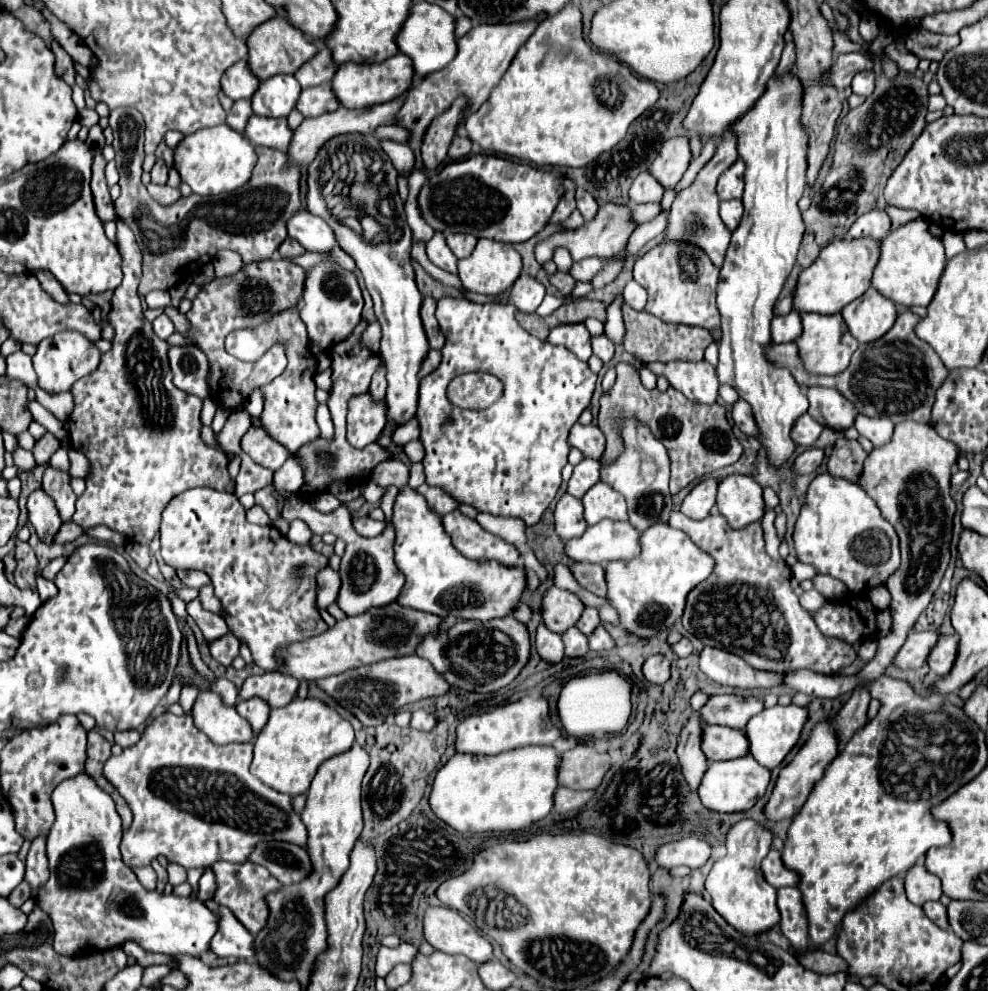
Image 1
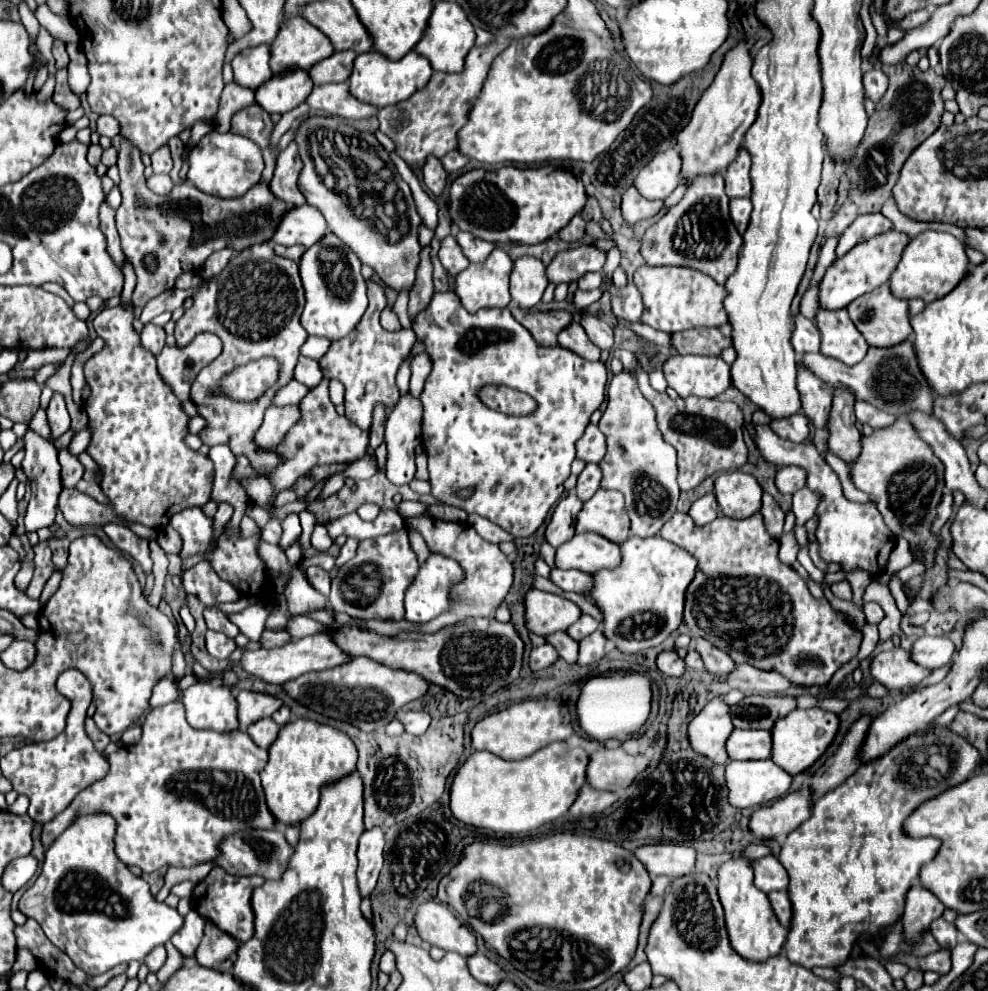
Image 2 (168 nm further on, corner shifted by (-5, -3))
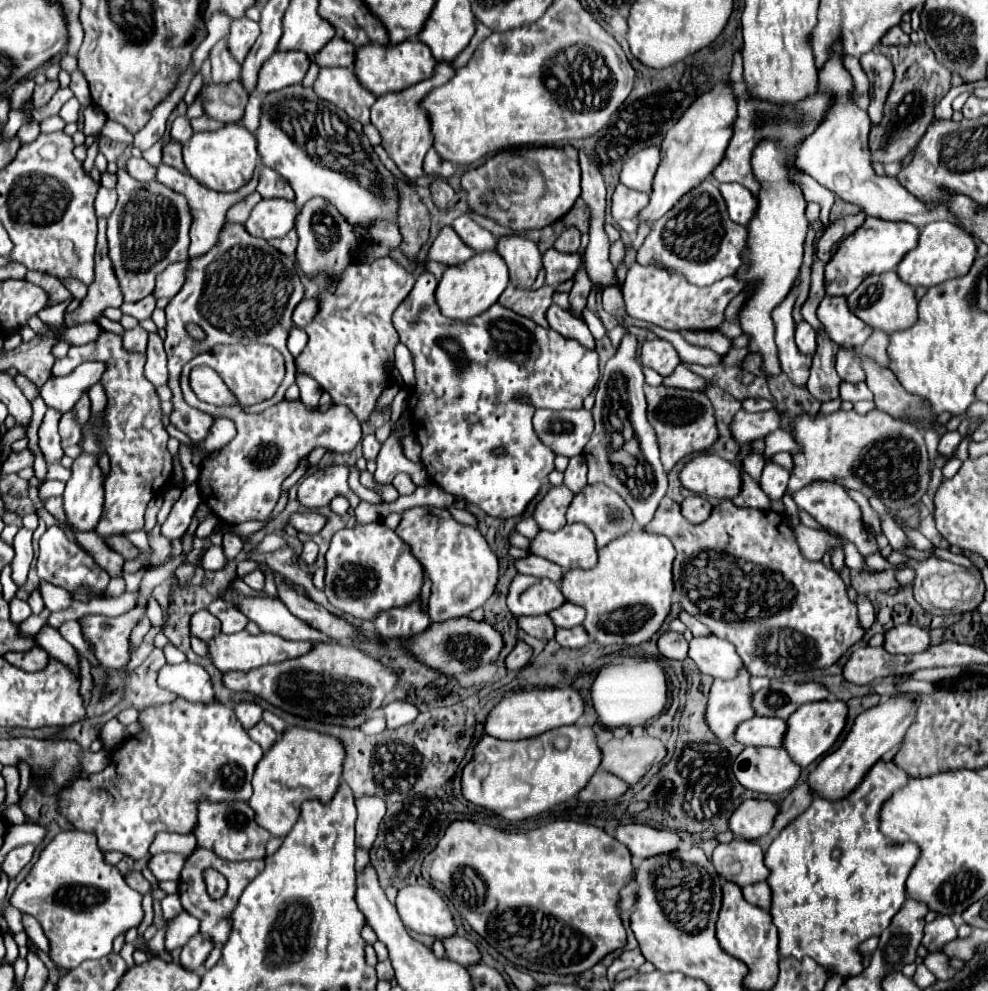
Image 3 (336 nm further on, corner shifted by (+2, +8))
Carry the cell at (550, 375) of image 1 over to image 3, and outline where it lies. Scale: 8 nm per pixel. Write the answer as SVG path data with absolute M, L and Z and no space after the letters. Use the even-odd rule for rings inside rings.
M423 272L411 294L393 314L399 340L409 348L415 364L415 388L409 410L413 412L413 432L423 446L421 464L429 478L445 492L477 504L489 516L521 516L527 504L537 496L541 482L555 468L555 454L541 444L533 432L533 412L537 408L581 408L583 398L591 394L599 380L597 352L585 350L577 340L509 312L509 308L501 304L493 304L487 312L467 322L449 320L439 312L435 299L437 285L438 280L431 272ZM521 396L527 396L527 402L521 402ZM493 446L505 446L507 452L493 456Z

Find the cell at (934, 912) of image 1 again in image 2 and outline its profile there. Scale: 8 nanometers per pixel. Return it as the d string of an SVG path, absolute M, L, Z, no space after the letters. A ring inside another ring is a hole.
M944 917L936 919L936 921L932 923L930 931L932 931L932 935L936 937L936 941L938 941L942 947L952 949L952 947L956 945L956 941L958 941L958 929L954 927L954 923L948 923Z

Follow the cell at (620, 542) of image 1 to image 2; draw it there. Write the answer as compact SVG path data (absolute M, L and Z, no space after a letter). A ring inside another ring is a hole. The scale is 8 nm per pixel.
M596 533L574 535L568 543L560 545L556 549L556 565L560 569L580 569L580 571L596 573L600 569L612 569L618 563L620 563L620 545L616 545L610 539L604 539L602 535L596 535Z

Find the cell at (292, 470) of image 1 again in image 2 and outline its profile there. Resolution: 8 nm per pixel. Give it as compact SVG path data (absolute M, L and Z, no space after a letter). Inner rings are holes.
M296 513L289 514L281 523L282 536L279 546L285 551L301 534L299 516Z

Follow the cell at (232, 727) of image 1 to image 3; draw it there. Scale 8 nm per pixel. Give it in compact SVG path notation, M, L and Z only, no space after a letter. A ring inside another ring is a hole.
M181 662L177 666L165 664L159 670L157 684L189 702L211 702L213 686L209 682L209 674L191 662Z

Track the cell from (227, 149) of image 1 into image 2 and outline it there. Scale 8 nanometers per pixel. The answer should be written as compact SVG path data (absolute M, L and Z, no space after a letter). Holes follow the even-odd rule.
M210 131L200 139L200 143L190 151L188 163L190 163L188 181L200 191L214 197L224 197L224 199L242 197L252 185L260 181L260 175L264 169L262 151L260 147L256 147L256 143L252 143L250 139L244 139L242 135L218 133L218 131Z

